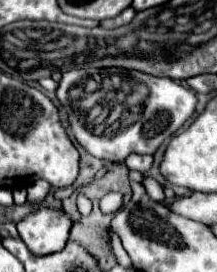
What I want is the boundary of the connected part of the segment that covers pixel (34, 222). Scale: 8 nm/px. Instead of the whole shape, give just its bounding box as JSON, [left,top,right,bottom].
[17,206,73,256]

